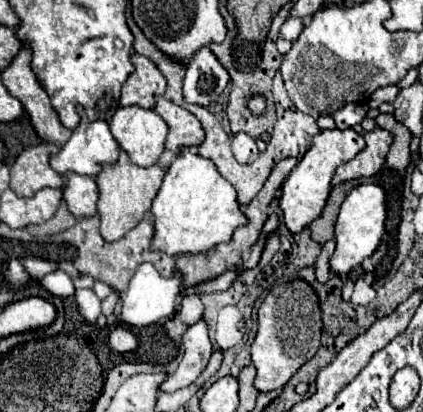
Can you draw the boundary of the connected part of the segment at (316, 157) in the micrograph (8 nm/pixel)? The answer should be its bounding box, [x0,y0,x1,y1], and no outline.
[280,128,366,234]

